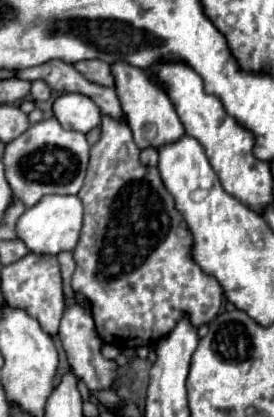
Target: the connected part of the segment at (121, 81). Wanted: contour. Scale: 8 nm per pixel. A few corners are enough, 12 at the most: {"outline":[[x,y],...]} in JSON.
{"outline":[[112,63],[114,91],[140,149],[184,135],[146,69]]}

